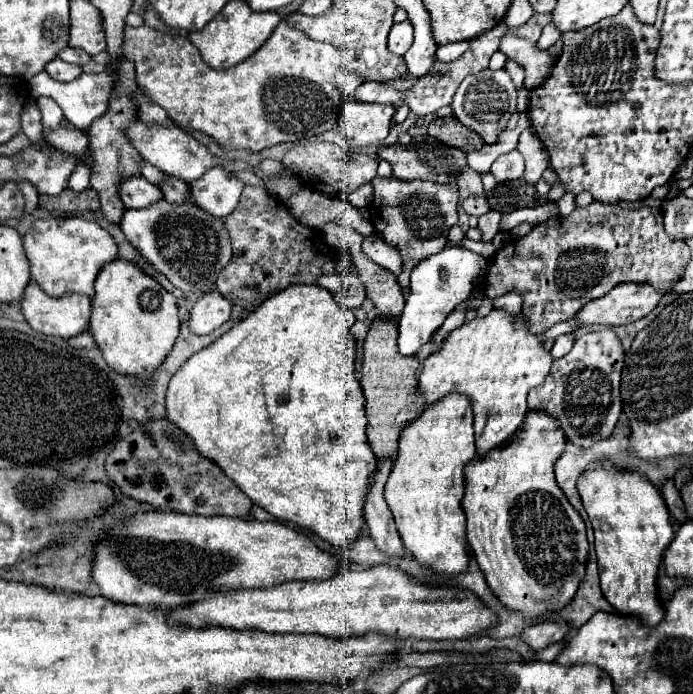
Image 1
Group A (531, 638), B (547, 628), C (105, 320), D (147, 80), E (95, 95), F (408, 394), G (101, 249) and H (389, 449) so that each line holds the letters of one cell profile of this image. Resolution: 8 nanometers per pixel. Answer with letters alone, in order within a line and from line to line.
A B
C
D
E
F H
G

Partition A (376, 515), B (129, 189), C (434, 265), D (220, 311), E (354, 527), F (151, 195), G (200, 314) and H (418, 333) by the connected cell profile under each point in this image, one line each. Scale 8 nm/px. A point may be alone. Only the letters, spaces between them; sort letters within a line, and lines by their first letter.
A
B F
C H
D G
E

